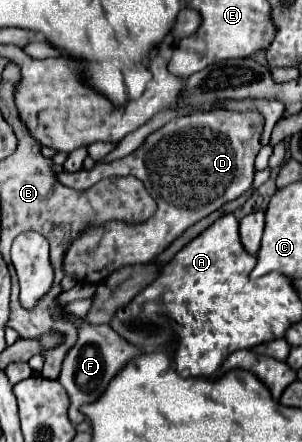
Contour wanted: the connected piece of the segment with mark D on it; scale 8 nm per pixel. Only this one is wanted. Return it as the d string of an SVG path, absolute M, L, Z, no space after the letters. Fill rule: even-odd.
M219 109L193 113L169 121L145 139L149 141L147 173L145 145L115 163L97 163L91 171L59 171L55 177L71 189L89 189L105 177L131 173L145 183L145 189L157 201L157 211L147 219L147 225L109 221L79 233L63 257L65 275L77 275L79 279L85 279L85 283L99 283L123 265L147 263L163 253L187 227L245 193L255 179L255 157L261 149L263 125L265 119L257 111L237 113Z

